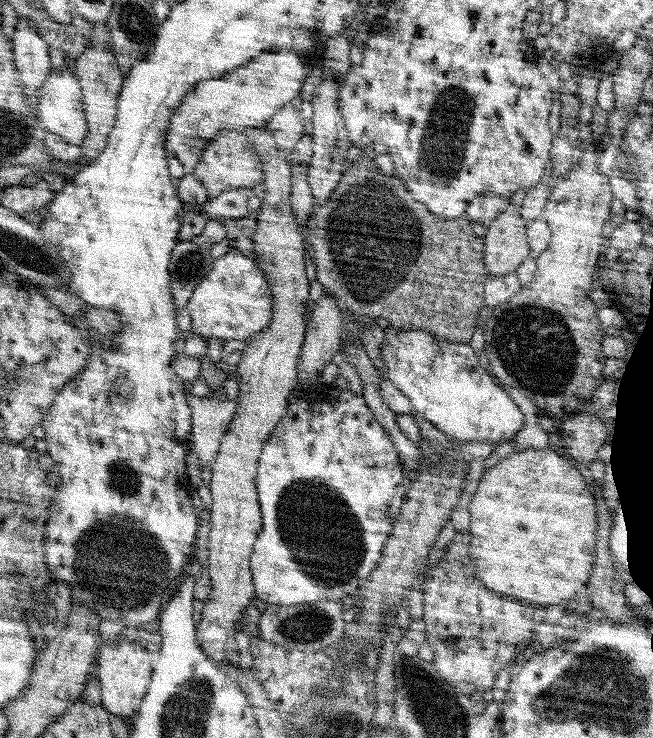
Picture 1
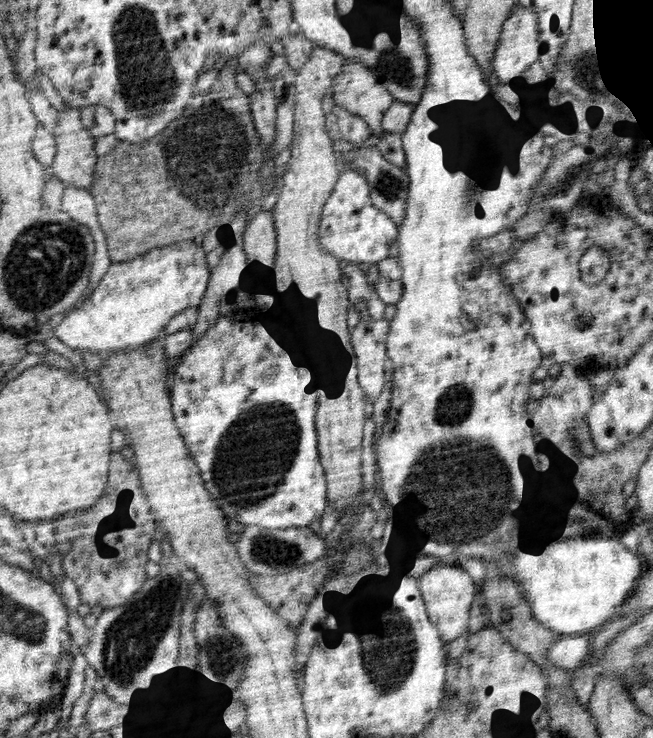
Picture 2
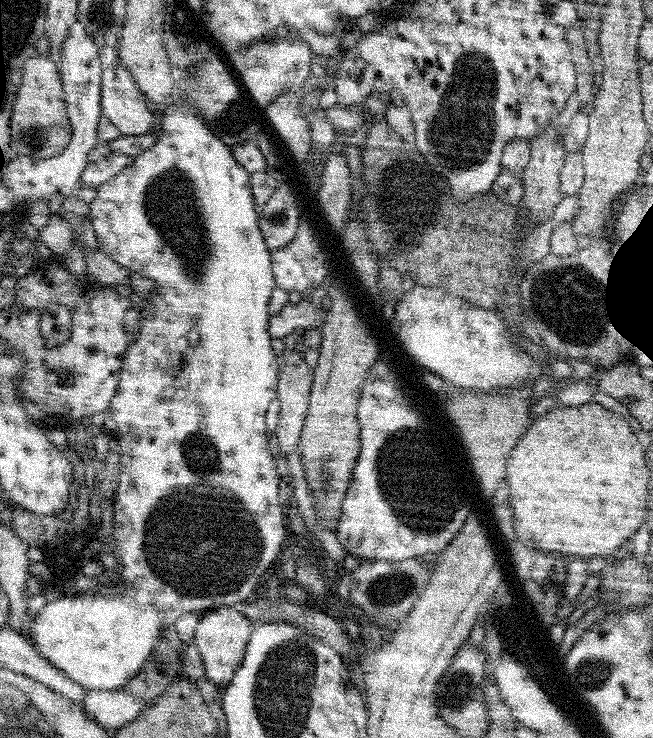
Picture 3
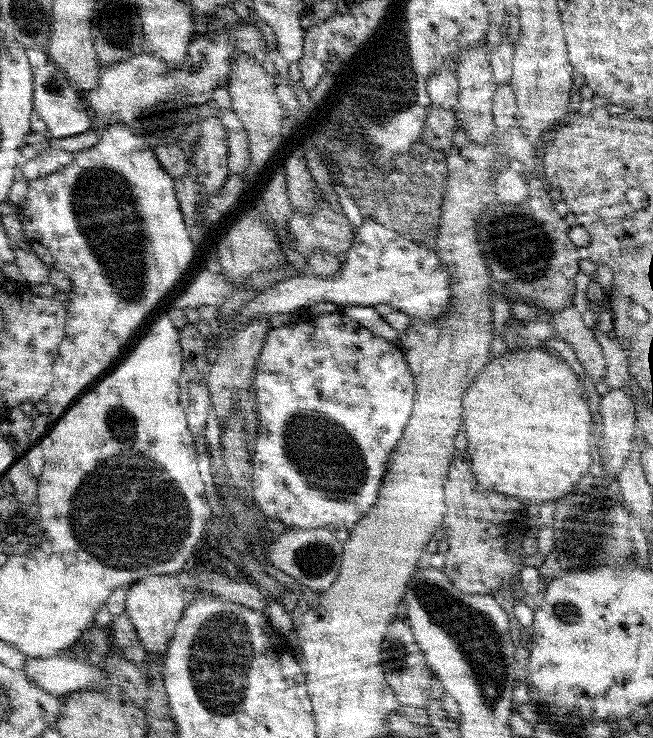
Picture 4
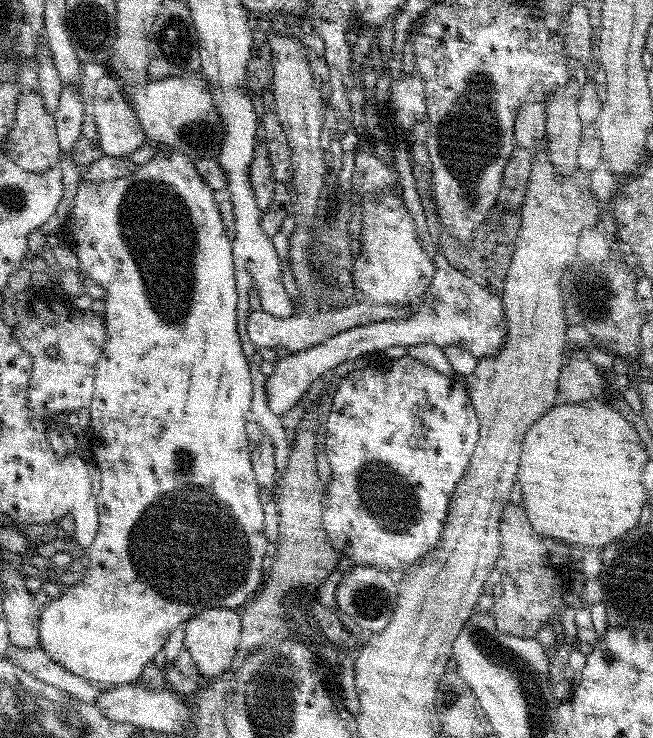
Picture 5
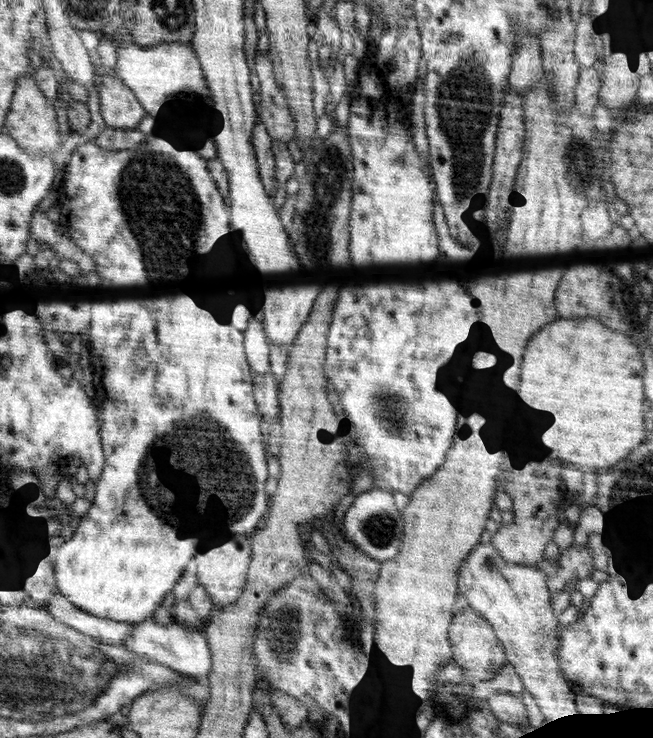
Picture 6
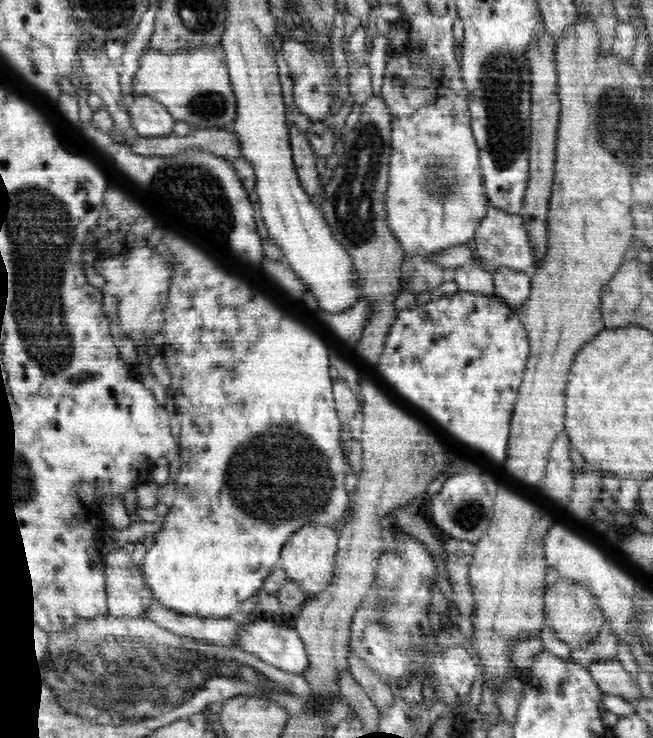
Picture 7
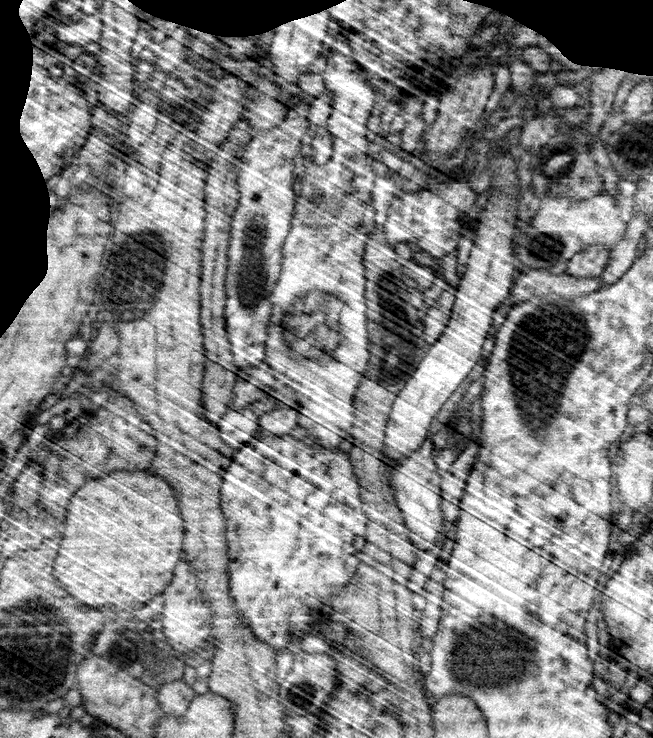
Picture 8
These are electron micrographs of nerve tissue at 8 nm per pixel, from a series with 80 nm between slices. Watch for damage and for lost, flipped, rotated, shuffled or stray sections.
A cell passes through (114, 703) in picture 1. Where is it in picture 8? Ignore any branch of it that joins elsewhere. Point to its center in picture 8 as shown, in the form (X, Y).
(459, 728)

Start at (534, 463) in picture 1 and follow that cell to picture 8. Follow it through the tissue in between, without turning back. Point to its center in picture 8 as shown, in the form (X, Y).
(120, 538)

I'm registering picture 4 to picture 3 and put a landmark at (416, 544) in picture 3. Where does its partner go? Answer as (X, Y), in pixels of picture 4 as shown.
(333, 516)

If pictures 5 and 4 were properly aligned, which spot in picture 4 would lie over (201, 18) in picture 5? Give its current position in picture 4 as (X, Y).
(143, 3)

